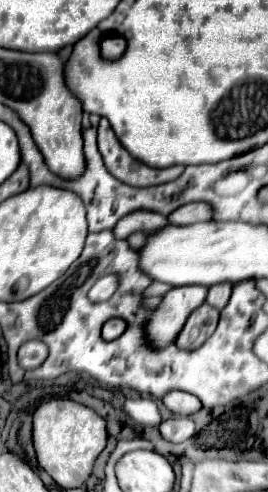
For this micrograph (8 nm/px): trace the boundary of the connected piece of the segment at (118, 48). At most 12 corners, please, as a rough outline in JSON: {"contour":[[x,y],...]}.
{"contour":[[109,36],[101,42],[101,54],[119,58],[127,48],[123,36]]}

